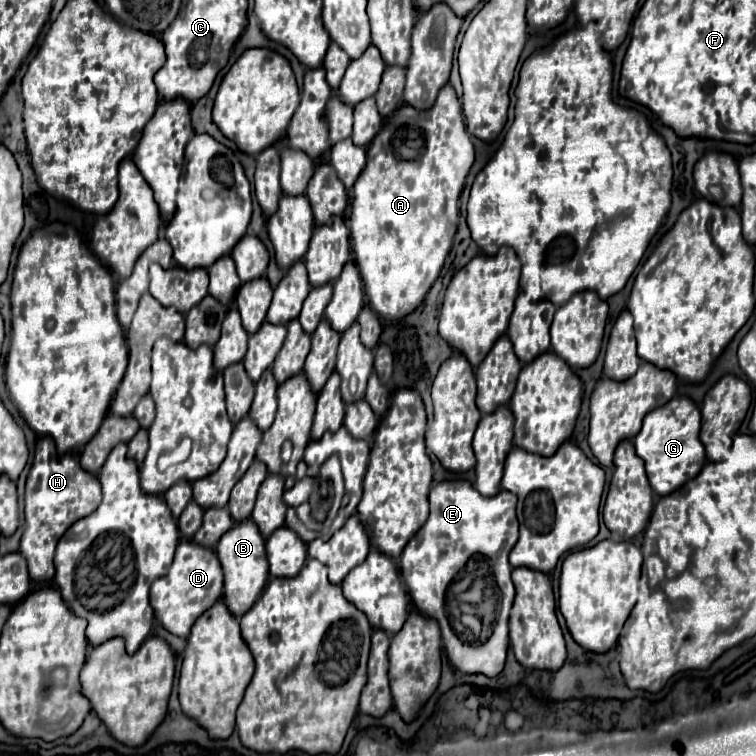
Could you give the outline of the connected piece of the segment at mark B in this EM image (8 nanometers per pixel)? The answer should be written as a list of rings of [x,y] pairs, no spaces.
[[[247,518],[243,522],[235,522],[233,528],[227,530],[221,536],[215,552],[219,556],[219,562],[221,562],[223,574],[225,574],[225,588],[223,588],[225,604],[235,616],[241,616],[261,596],[261,592],[263,592],[263,588],[265,588],[265,584],[269,580],[265,538],[261,536],[257,524]]]

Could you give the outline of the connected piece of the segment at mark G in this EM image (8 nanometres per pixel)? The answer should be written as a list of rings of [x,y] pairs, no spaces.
[[[675,396],[665,406],[651,410],[643,418],[643,428],[635,436],[633,444],[639,458],[643,458],[645,462],[651,488],[659,496],[665,496],[675,488],[683,486],[687,480],[695,478],[703,468],[705,448],[699,440],[699,424],[701,424],[701,412],[689,396]]]

